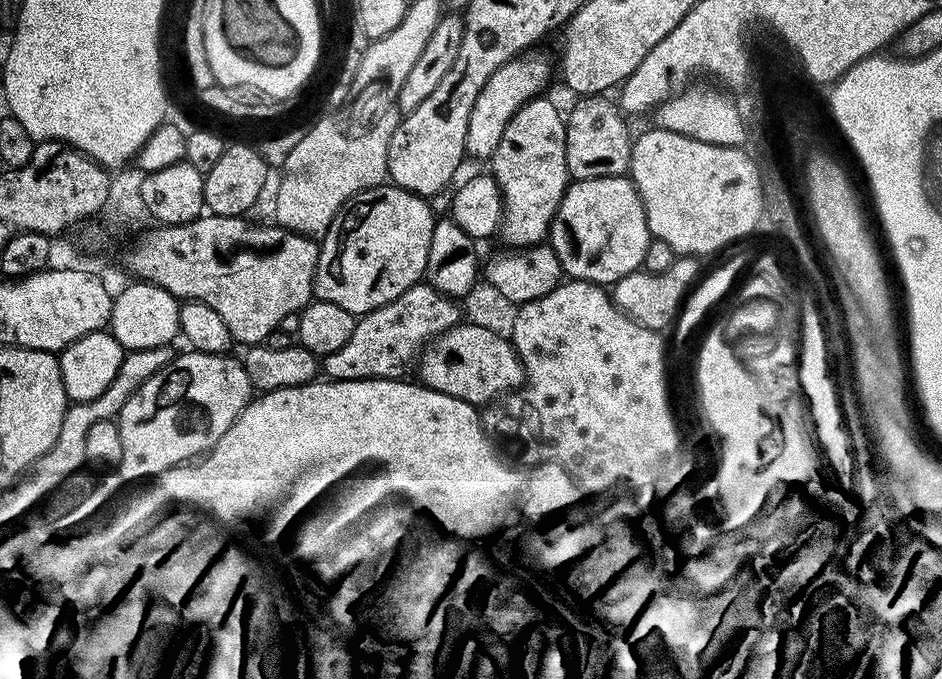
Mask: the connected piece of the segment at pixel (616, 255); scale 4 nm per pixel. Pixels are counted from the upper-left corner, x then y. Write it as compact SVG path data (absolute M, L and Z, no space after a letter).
M627 175L590 178L569 183L562 202L552 219L550 243L558 254L561 269L573 280L588 280L591 284L611 286L626 274L641 271L646 258L646 246L653 239L646 222L646 210L636 185Z

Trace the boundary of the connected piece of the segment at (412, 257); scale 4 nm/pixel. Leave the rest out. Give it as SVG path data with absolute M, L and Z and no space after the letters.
M385 182L377 188L364 189L349 197L315 245L311 299L338 306L338 310L355 318L370 310L378 310L378 306L386 302L394 302L394 298L421 283L430 254L430 238L437 221L428 204L431 203L425 197L415 196L413 192L398 188L391 182Z

